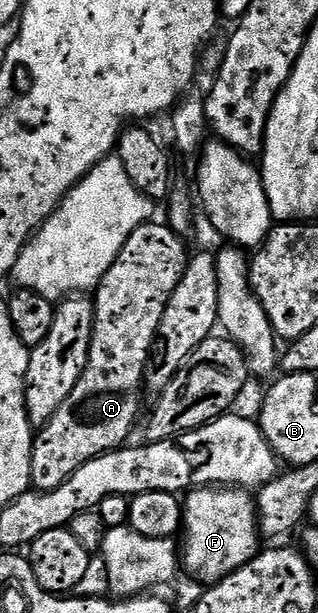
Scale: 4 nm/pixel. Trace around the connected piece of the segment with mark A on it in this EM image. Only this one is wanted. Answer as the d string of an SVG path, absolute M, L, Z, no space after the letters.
M149 220L143 222L126 240L122 252L118 252L118 260L102 276L100 285L94 291L94 324L90 352L86 360L86 368L74 384L74 392L66 396L62 406L50 416L45 426L35 431L32 440L32 459L30 460L30 476L32 490L53 490L58 488L82 464L94 460L111 450L121 449L129 441L132 425L140 414L140 389L146 386L146 371L152 347L156 341L156 333L160 327L162 316L166 312L166 304L178 284L182 280L182 272L188 267L189 251L184 251L185 239L172 231L172 227L163 221Z

